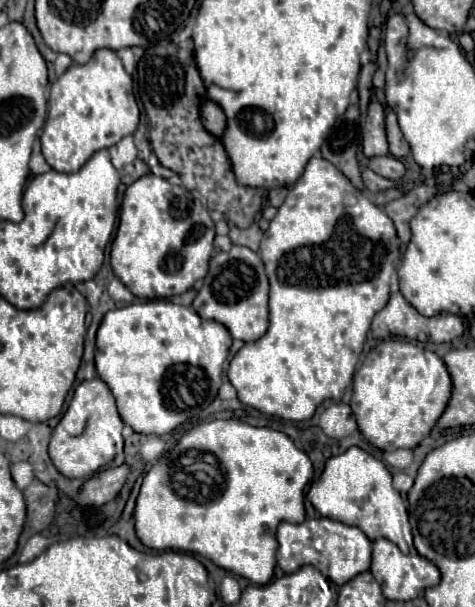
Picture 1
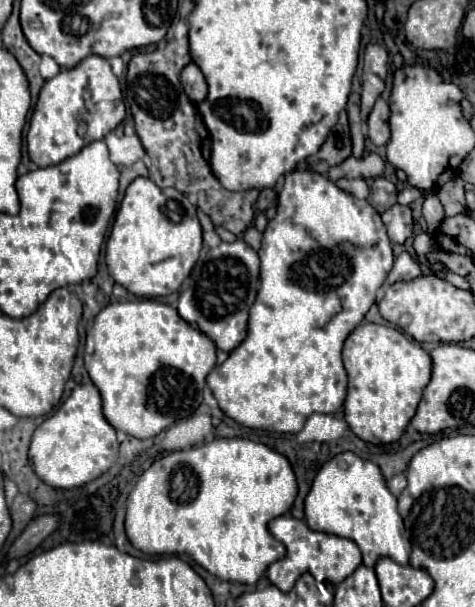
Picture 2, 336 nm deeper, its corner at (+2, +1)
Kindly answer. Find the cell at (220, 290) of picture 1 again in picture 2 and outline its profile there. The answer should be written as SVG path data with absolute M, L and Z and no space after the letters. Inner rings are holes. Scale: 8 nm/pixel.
M244 241L220 243L212 247L202 261L198 261L188 279L188 289L180 293L178 313L194 329L208 335L214 345L226 353L238 347L246 337L246 321L250 305L258 291L258 253Z

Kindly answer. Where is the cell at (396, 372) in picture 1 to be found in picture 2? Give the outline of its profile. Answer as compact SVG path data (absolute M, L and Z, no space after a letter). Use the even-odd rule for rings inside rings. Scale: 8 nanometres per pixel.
M360 323L344 341L342 361L348 373L348 395L344 401L348 427L356 437L374 445L400 439L430 381L430 355L412 337L394 327Z

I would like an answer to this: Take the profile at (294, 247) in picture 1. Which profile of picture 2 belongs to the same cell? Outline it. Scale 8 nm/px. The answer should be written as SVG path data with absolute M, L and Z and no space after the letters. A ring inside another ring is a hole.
M296 169L296 171L288 173L286 179L284 179L284 185L282 185L282 191L280 191L280 197L278 197L278 213L272 221L268 221L268 227L262 235L262 247L260 247L258 255L260 255L260 261L262 261L262 265L260 265L260 289L258 289L256 301L250 309L246 339L228 355L228 359L220 367L214 367L210 371L210 375L206 377L206 383L212 391L212 395L216 397L220 409L224 411L224 415L234 419L236 423L250 427L250 429L264 429L264 431L274 431L274 433L298 433L312 413L330 415L330 413L336 413L342 407L342 403L346 399L346 383L348 383L348 377L346 377L346 371L344 371L344 365L342 365L344 339L364 319L366 311L376 301L376 291L386 281L386 277L392 269L394 253L392 253L392 245L386 237L386 227L382 225L380 215L374 211L374 207L366 199L356 199L354 195L338 189L330 179L326 179L320 173Z

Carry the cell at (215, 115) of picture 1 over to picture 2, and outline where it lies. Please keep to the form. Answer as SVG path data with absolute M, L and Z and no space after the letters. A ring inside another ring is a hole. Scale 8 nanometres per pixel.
M188 63L182 73L180 73L180 81L182 81L182 87L186 91L186 95L194 101L194 103L202 103L208 95L208 85L206 85L206 79L200 71L200 67L196 63Z

